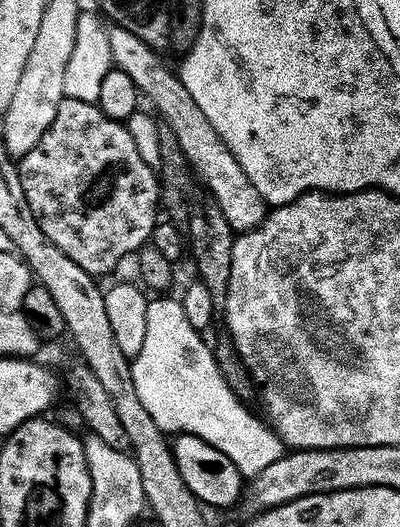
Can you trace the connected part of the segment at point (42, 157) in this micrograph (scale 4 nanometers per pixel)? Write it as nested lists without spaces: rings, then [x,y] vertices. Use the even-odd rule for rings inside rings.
[[[65,97],[58,105],[58,113],[54,113],[50,129],[42,133],[42,141],[30,153],[19,156],[18,166],[30,213],[34,213],[42,233],[88,275],[101,277],[114,270],[120,259],[139,252],[151,240],[158,224],[156,211],[158,215],[161,210],[157,172],[142,161],[127,126],[121,120],[106,117],[97,104]]]

